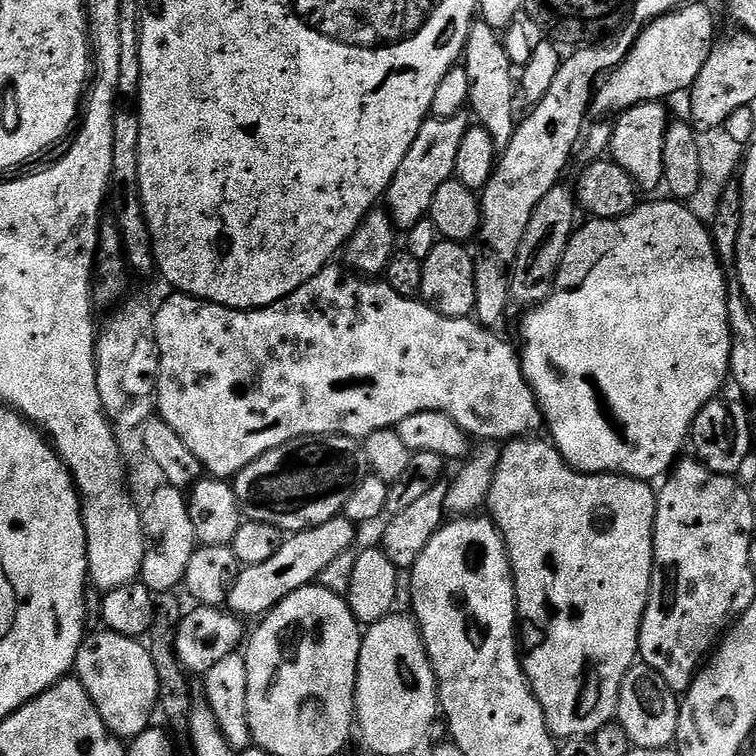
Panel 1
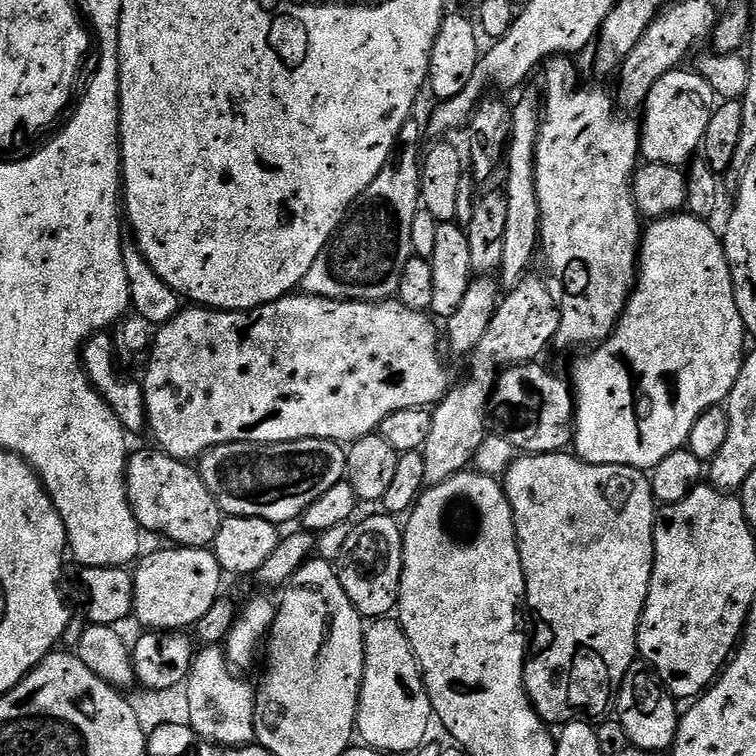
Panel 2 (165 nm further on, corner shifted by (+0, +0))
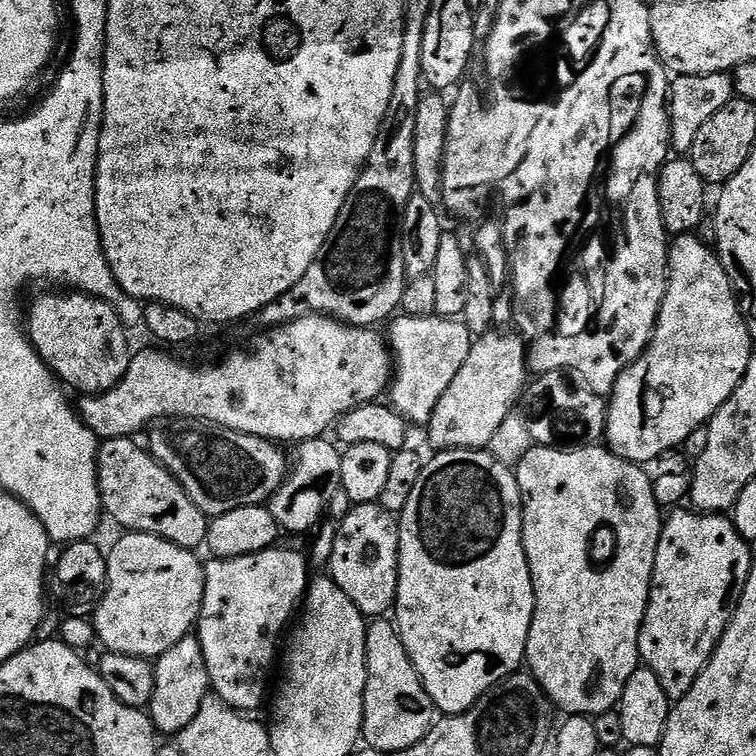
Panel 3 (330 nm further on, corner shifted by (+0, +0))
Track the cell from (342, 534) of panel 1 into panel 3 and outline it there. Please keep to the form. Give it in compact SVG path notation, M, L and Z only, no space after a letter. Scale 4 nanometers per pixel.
M195 634L184 636L170 650L166 650L162 655L155 657L154 690L152 691L152 703L150 705L150 715L152 725L157 733L172 738L190 726L194 722L194 714L202 706L202 702L210 695L210 685L208 683L208 671L206 670L206 654L202 654L200 637Z

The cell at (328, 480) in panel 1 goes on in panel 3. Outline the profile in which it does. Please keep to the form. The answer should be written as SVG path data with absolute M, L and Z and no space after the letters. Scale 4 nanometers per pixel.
M176 418L171 423L160 422L147 433L147 436L148 451L166 471L174 474L174 478L184 487L186 494L190 494L194 506L202 509L204 515L209 518L226 514L226 510L238 510L238 506L267 505L290 471L289 457L288 460L284 457L285 449L279 443L257 436L247 436L229 428L220 428L216 424L206 424L203 420Z

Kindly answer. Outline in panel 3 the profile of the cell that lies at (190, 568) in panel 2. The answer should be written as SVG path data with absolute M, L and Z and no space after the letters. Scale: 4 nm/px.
M125 531L116 546L109 552L108 557L108 585L104 591L104 597L100 599L100 605L97 606L94 613L95 639L109 652L117 652L118 654L130 654L131 656L142 656L145 658L155 658L163 654L166 650L170 650L170 646L174 646L184 636L189 635L195 629L200 618L200 607L202 606L202 598L204 597L204 564L199 560L197 553L191 548L183 548L169 540L158 538L154 534L146 534L145 532L129 532Z

